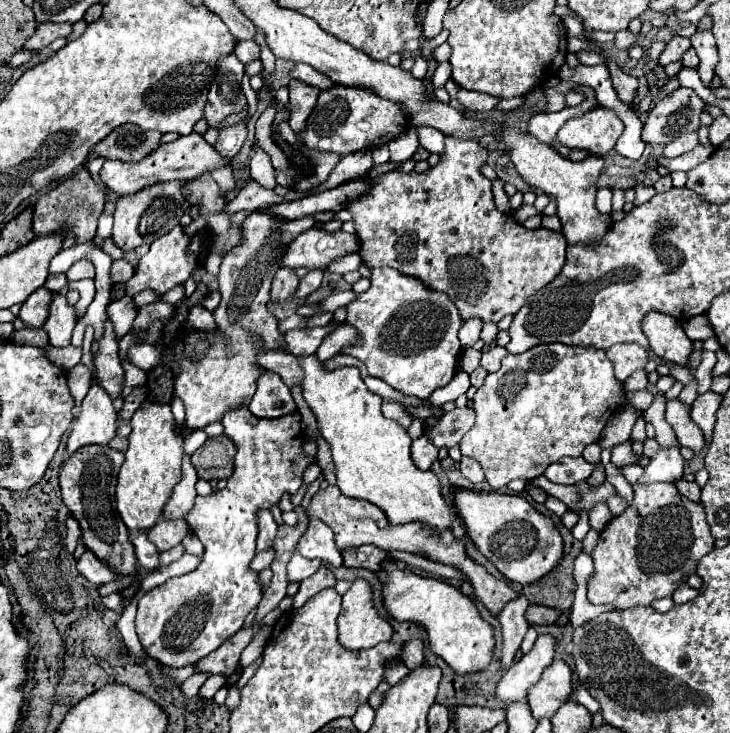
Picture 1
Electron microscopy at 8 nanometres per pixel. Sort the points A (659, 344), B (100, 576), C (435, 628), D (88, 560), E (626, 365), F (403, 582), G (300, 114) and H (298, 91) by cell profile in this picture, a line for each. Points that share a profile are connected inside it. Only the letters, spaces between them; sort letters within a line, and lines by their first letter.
A
B D
C F
E
G H

